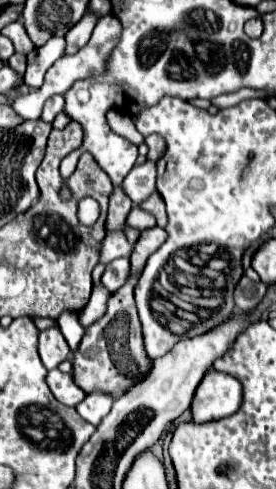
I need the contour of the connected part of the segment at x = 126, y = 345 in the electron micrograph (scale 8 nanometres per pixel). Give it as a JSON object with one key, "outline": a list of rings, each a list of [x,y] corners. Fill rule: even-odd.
{"outline":[[[153,227],[147,231],[141,231],[141,237],[137,239],[133,253],[131,253],[131,277],[127,277],[125,285],[117,289],[109,299],[107,299],[107,311],[103,317],[99,317],[95,323],[85,327],[85,335],[73,353],[73,381],[85,391],[105,391],[111,393],[113,397],[119,397],[125,393],[137,379],[143,377],[143,373],[149,371],[151,359],[143,353],[143,337],[141,337],[141,325],[139,325],[139,315],[135,309],[135,299],[133,299],[133,289],[135,281],[139,279],[139,273],[143,271],[145,261],[153,251],[163,245],[167,233],[161,227]]]}

